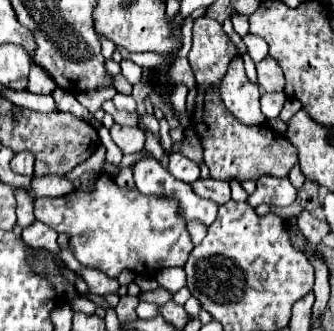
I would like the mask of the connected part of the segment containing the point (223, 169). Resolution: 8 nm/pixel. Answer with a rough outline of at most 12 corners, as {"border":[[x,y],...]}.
{"border":[[210,17],[194,21],[192,129],[210,177],[286,177],[292,143],[242,127],[218,99],[238,51]]}

